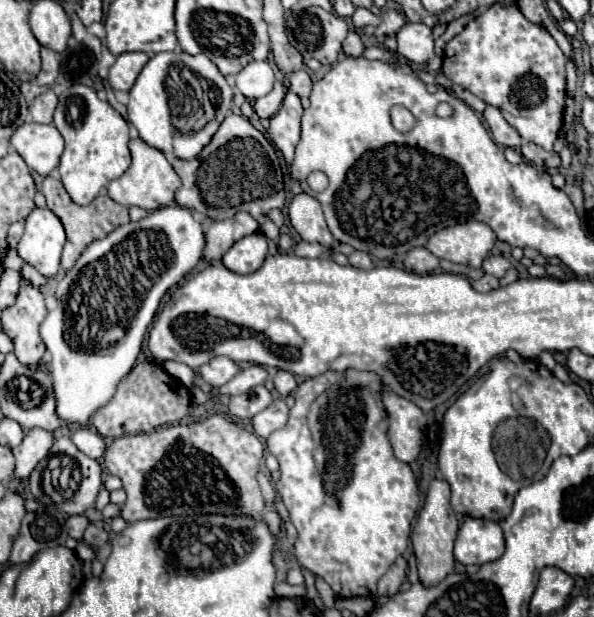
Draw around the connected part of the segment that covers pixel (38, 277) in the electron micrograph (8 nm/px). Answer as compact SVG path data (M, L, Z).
M24 264L24 268L20 270L22 272L22 276L32 284L32 286L42 286L42 284L46 284L46 278L36 270L36 268L32 268L32 266L28 266L28 264Z

